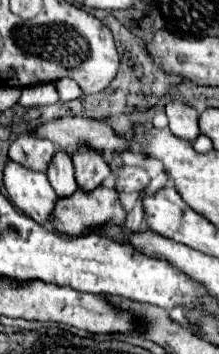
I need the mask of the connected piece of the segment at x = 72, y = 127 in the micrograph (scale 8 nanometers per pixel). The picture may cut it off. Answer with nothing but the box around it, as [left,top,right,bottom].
[35,118,129,154]

